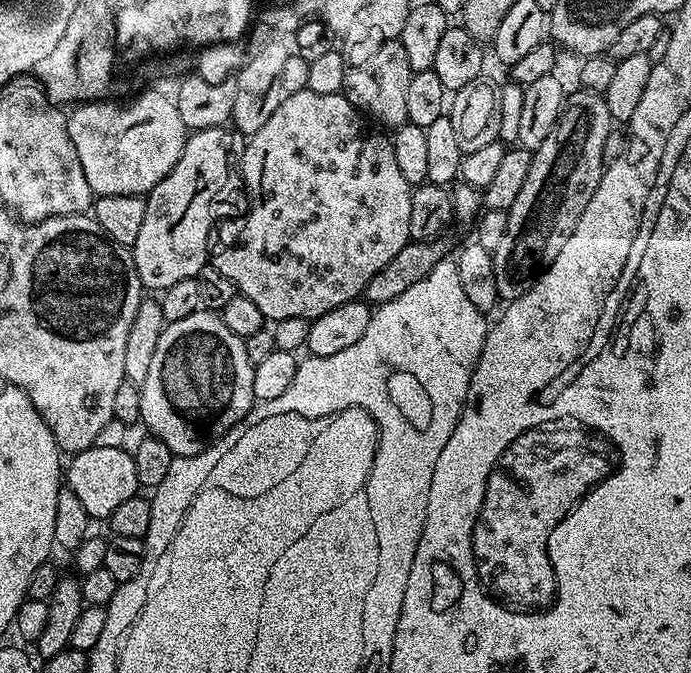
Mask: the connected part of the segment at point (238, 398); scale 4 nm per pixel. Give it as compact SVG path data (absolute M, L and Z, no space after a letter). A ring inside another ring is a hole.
M197 310L189 314L186 318L165 323L162 334L154 346L154 358L150 358L150 371L146 373L146 382L139 385L140 390L140 418L145 428L151 435L157 436L166 446L170 446L173 456L189 456L198 454L203 448L207 448L209 443L220 438L227 428L232 428L254 405L254 365L252 359L246 354L246 346L243 339L234 330L226 327L226 322L220 320L219 315L212 310Z

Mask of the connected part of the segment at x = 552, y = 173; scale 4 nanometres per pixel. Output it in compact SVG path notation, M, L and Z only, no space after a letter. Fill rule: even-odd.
M576 90L573 96L571 93L567 97L560 117L546 134L542 144L532 152L526 182L522 182L522 190L514 198L512 208L507 211L506 234L502 234L498 250L492 252L494 282L498 286L501 301L511 302L518 299L526 289L532 287L537 276L552 265L558 250L562 250L564 239L572 232L572 225L578 222L578 218L582 218L582 210L586 210L594 190L598 190L598 182L606 167L602 158L602 144L612 129L614 121L610 110L606 110L606 102L601 93Z

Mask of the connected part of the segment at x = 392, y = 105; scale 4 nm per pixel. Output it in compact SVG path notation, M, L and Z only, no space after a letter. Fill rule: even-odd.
M399 39L386 40L383 44L375 45L371 52L372 57L369 60L362 61L357 68L349 67L345 71L346 95L349 102L359 108L365 117L373 121L376 119L377 125L389 124L389 129L395 130L408 123L406 86L410 84L413 71L406 58L406 46L402 46Z

